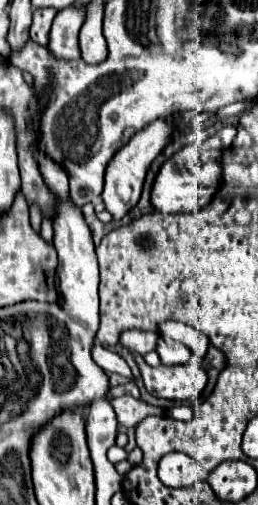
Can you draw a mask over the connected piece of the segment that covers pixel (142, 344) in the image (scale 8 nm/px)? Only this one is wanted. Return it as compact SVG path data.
M131 329L131 331L125 331L121 333L121 345L127 347L127 349L133 349L141 355L153 351L157 347L157 335L155 333L149 333L149 331L137 331L137 329Z

